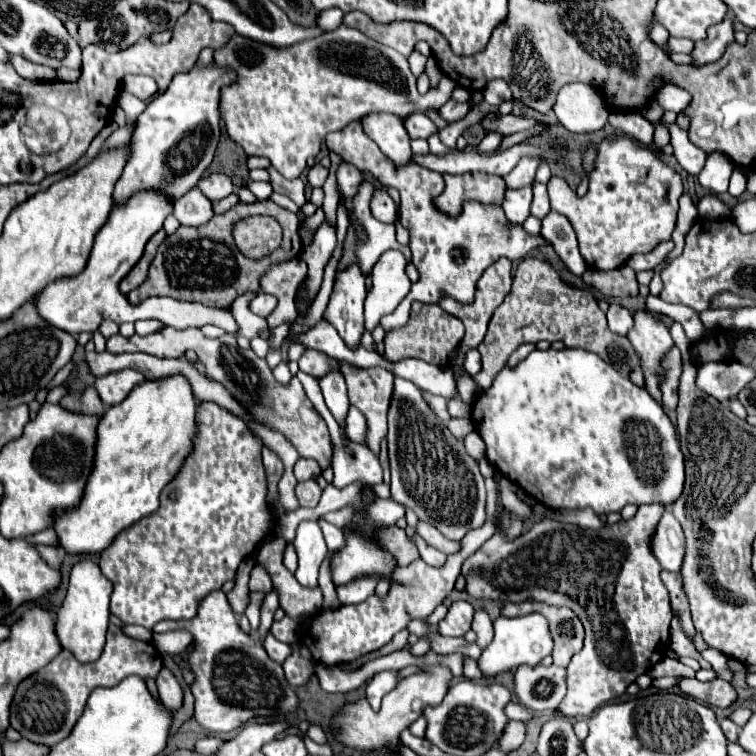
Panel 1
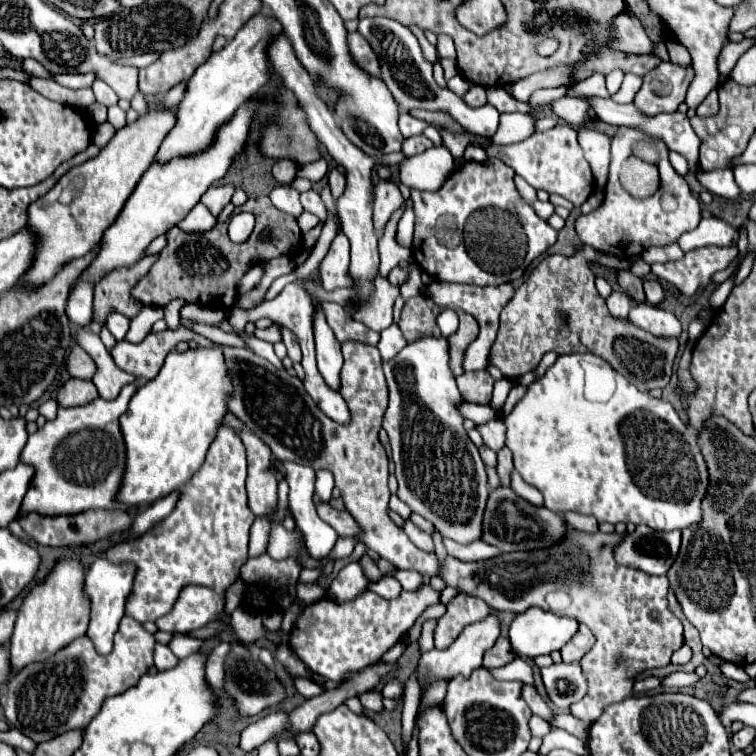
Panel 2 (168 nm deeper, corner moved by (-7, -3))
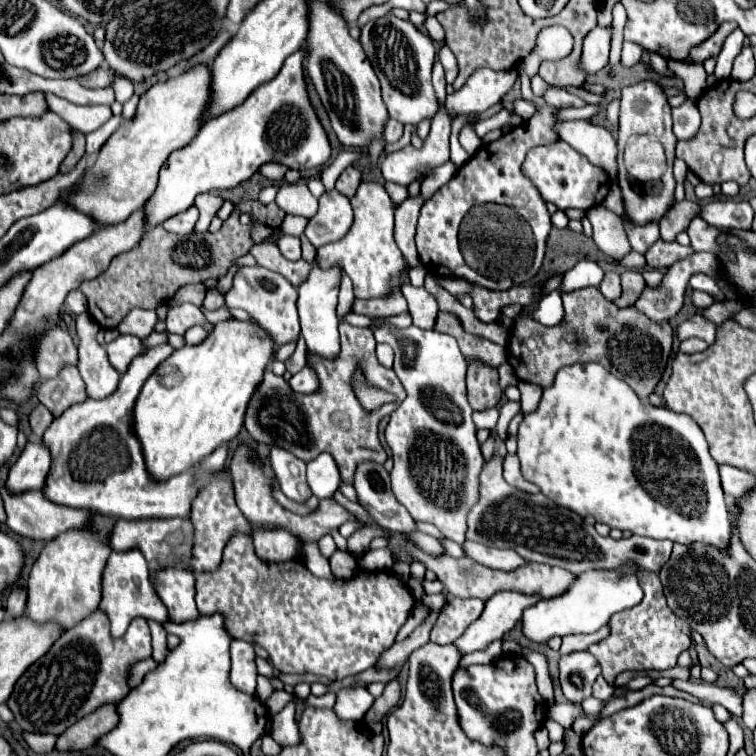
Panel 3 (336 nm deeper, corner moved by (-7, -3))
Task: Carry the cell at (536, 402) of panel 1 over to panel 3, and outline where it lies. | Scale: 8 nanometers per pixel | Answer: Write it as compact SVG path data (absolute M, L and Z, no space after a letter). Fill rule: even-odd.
M601 365L563 367L555 377L553 387L543 389L537 411L525 415L517 437L517 457L521 459L523 477L537 483L541 493L557 505L567 507L581 517L593 515L599 523L631 531L633 535L669 539L681 545L703 543L713 545L725 555L729 553L733 523L725 505L717 463L709 455L707 441L697 423L693 423L689 415L643 403L625 381L611 375ZM673 479L683 479L683 487L679 481L677 485L669 483ZM689 489L691 501L687 501ZM679 499L681 505L677 505Z

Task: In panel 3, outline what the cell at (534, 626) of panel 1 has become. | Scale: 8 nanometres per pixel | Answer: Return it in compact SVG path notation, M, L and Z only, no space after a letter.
M627 561L619 569L599 569L579 573L571 587L551 599L541 599L537 605L529 607L523 613L523 633L535 641L545 643L553 635L569 635L569 633L593 633L599 627L607 625L611 615L623 609L637 605L643 599L643 591L637 583L637 563Z

